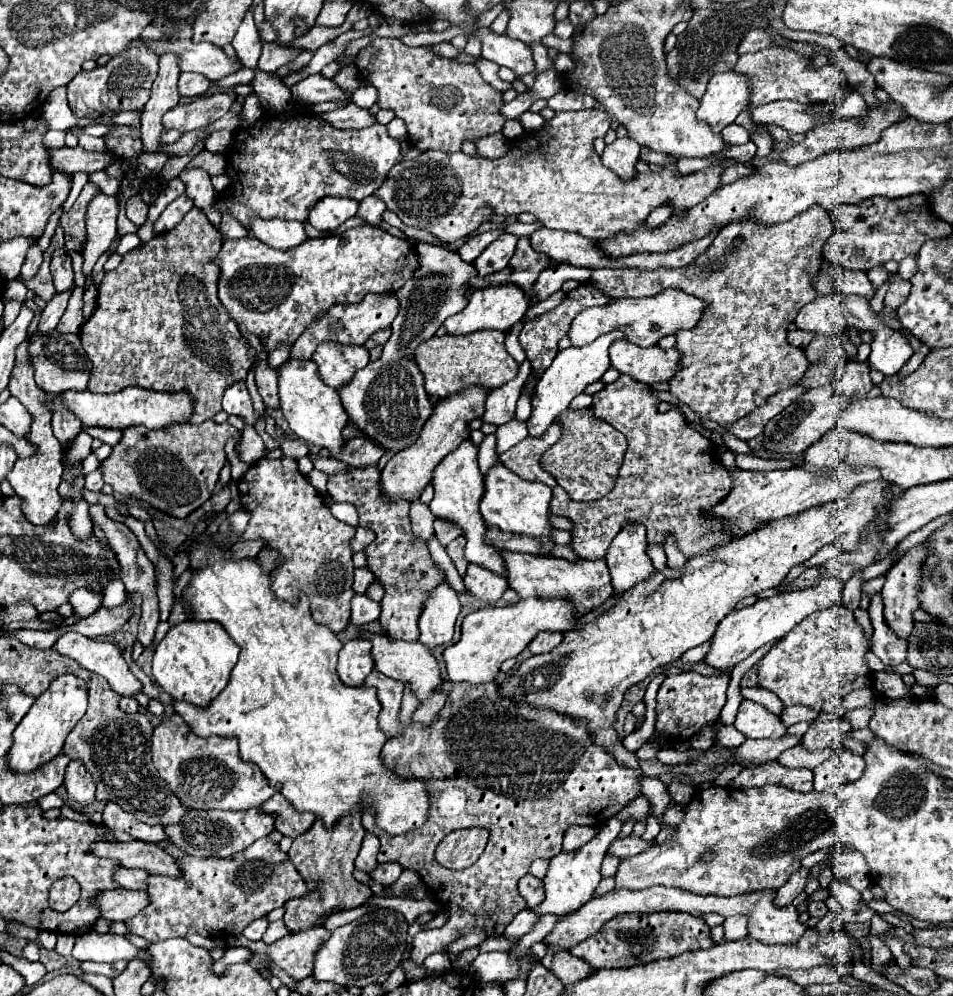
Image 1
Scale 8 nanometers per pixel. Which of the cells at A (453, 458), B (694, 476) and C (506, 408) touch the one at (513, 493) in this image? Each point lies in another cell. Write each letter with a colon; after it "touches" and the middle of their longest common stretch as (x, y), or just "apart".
A: touches (480, 500)
B: touches (531, 480)
C: apart

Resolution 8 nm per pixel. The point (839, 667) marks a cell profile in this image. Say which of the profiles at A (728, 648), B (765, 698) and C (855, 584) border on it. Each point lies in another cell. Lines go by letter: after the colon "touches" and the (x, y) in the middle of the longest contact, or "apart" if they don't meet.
A: touches (807, 617)
B: touches (774, 694)
C: touches (846, 607)

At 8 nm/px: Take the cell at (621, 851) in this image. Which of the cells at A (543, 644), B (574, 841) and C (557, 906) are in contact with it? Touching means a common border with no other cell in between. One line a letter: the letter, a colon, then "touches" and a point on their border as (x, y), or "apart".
A: apart
B: apart
C: touches (609, 844)

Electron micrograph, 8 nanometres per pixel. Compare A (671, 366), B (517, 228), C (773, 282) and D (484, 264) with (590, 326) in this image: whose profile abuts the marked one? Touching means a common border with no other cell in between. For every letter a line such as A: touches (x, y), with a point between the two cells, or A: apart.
A: touches (640, 345)
B: apart
C: touches (674, 288)
D: apart

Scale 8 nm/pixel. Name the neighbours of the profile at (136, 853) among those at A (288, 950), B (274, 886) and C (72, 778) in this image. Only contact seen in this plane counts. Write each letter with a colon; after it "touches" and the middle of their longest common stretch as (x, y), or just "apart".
A: apart
B: touches (171, 876)
C: apart

